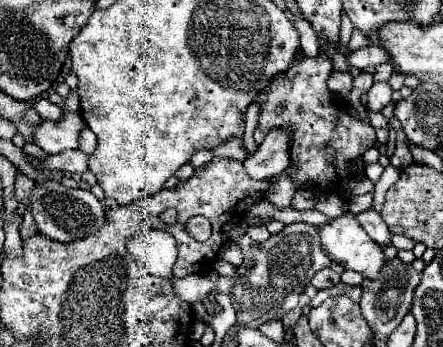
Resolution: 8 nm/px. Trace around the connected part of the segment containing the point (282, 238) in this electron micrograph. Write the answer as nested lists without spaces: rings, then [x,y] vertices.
[[[293,223],[287,225],[279,235],[271,235],[263,243],[255,243],[249,235],[237,239],[243,251],[243,265],[233,277],[221,277],[217,273],[189,275],[189,277],[171,277],[173,293],[187,303],[201,301],[203,291],[223,291],[229,295],[235,311],[237,325],[241,327],[259,327],[271,319],[283,319],[291,309],[297,307],[299,295],[309,285],[313,275],[327,267],[331,259],[321,251],[319,235],[315,225]]]

